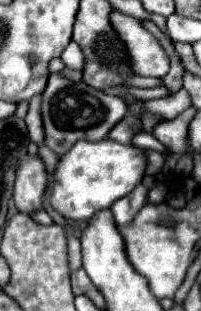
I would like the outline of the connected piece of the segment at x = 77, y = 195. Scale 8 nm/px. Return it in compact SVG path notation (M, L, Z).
M79 140L69 152L59 158L55 168L55 184L51 192L51 206L67 220L87 222L97 210L109 208L115 200L133 192L133 188L143 180L147 168L147 156L143 148L133 144L121 144L115 140Z

